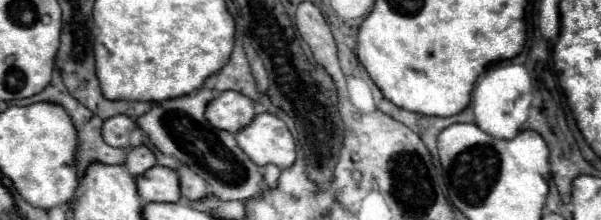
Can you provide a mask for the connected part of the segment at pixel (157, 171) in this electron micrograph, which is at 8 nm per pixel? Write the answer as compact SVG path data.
M154 166L150 172L136 176L138 196L144 202L178 202L180 200L180 182L178 174L164 166Z

